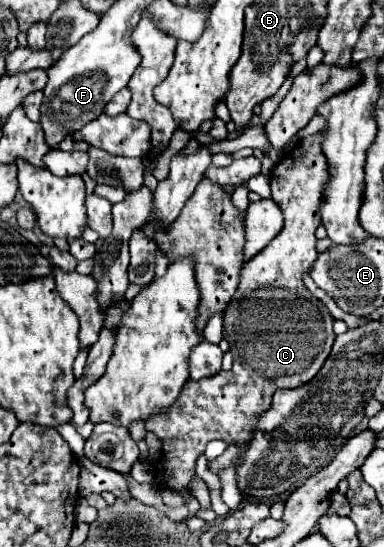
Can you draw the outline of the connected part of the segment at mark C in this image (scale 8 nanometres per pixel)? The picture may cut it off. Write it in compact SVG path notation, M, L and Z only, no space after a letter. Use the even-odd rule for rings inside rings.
M317 133L301 139L287 153L287 157L283 157L271 171L269 183L273 201L279 203L285 217L285 225L281 233L261 253L257 253L251 261L245 263L245 267L241 269L241 283L223 313L223 337L229 341L233 369L219 371L217 375L199 381L189 379L189 383L185 383L185 387L181 389L177 403L173 403L173 407L169 407L165 415L157 415L157 419L149 419L149 423L145 423L145 429L155 433L163 441L163 455L155 467L157 477L161 477L161 483L165 483L169 489L179 491L183 497L191 497L189 483L195 475L195 463L205 453L205 445L209 441L221 439L225 443L245 447L253 437L257 419L271 407L273 393L279 389L293 389L309 383L319 373L331 353L335 341L333 317L329 309L309 293L301 279L303 273L307 273L313 261L317 259L315 227L321 223L321 189L325 189L327 181L327 159L321 151L321 141L323 135Z

